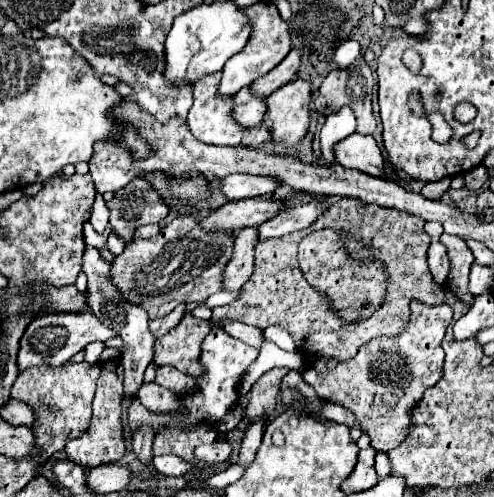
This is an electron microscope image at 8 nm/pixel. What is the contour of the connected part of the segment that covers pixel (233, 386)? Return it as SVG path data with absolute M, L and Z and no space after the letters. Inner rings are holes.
M210 331L206 335L206 339L202 341L202 351L200 351L200 367L202 373L194 379L196 389L192 389L190 393L178 395L180 407L176 409L176 413L154 413L150 409L146 409L136 397L130 403L128 409L128 429L132 433L136 433L142 427L150 427L154 433L160 433L162 429L180 429L180 431L190 431L196 425L216 425L222 421L222 417L238 403L240 399L240 383L242 383L242 375L246 373L246 369L250 367L250 363L254 363L258 357L258 351L248 347L246 343L242 343L240 339L230 337L226 331Z

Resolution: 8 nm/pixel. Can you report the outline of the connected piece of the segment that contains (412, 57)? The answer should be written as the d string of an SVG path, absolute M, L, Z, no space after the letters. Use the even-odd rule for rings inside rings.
M408 49L404 52L402 61L414 73L419 73L422 67L421 57L412 49Z

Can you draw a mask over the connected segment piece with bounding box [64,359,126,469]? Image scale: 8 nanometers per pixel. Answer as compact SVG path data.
M110 359L108 363L100 365L102 373L98 377L98 389L96 389L96 397L94 397L94 415L90 421L90 427L86 429L84 435L80 435L78 439L70 441L66 445L66 453L68 459L72 459L74 463L82 465L82 467L98 467L104 463L114 463L120 461L126 445L124 445L124 433L122 433L122 409L120 409L120 395L122 395L122 367L120 367L120 359Z

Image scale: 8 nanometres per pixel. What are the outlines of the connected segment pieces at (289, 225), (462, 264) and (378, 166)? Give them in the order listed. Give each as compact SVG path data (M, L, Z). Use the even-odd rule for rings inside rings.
M312 201L306 205L298 205L298 207L280 211L276 217L258 225L258 241L272 239L272 237L284 237L292 231L310 227L322 215L322 211L328 209L328 205L330 205L328 201L322 201L322 203Z
M442 233L440 243L448 249L448 259L450 259L448 285L452 287L452 291L458 293L458 297L464 303L470 305L474 297L468 295L468 273L470 273L470 265L474 263L474 255L462 237Z
M352 133L336 143L336 159L346 169L356 169L372 177L384 177L384 155L374 137Z

